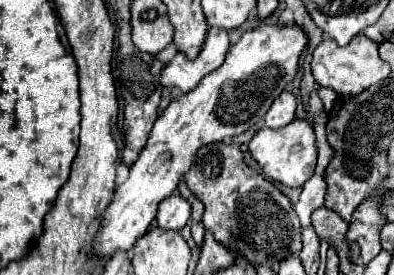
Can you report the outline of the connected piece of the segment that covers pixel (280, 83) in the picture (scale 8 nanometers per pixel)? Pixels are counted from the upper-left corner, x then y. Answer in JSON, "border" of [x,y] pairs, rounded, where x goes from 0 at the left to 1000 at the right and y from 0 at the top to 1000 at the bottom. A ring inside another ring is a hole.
{"border":[[[662,91],[617,120],[617,135],[586,171],[576,113],[536,98],[515,149],[510,193],[495,215],[475,215],[464,193],[449,193],[409,251],[409,309],[449,316],[470,345],[439,360],[414,418],[404,418],[373,527],[363,535],[353,578],[332,600],[322,658],[297,680],[297,702],[261,782],[256,833],[241,862],[251,935],[277,942],[287,913],[332,905],[343,891],[343,876],[393,796],[398,745],[449,687],[464,636],[480,622],[480,607],[490,607],[510,535],[566,513],[571,498],[602,498],[668,433],[688,375],[744,295],[759,200],[774,164],[779,135],[759,91]],[[576,178],[581,200],[571,200]],[[536,258],[541,273],[525,273]]]}

